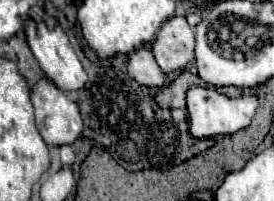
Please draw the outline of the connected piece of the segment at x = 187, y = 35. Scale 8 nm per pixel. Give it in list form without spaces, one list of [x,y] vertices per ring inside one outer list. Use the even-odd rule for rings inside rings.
[[[169,18],[157,32],[157,38],[151,46],[151,52],[163,72],[183,70],[193,60],[195,50],[195,32],[189,28],[185,18]]]

